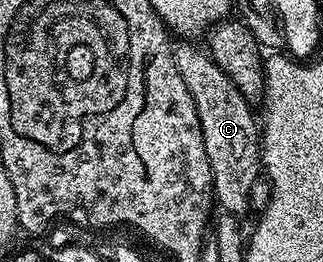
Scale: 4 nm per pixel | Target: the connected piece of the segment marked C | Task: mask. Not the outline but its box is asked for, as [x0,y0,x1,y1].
[172,40,262,216]

